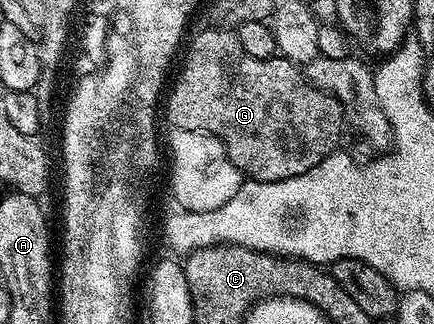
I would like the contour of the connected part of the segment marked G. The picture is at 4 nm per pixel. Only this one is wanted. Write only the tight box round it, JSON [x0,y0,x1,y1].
[165,26,344,182]

